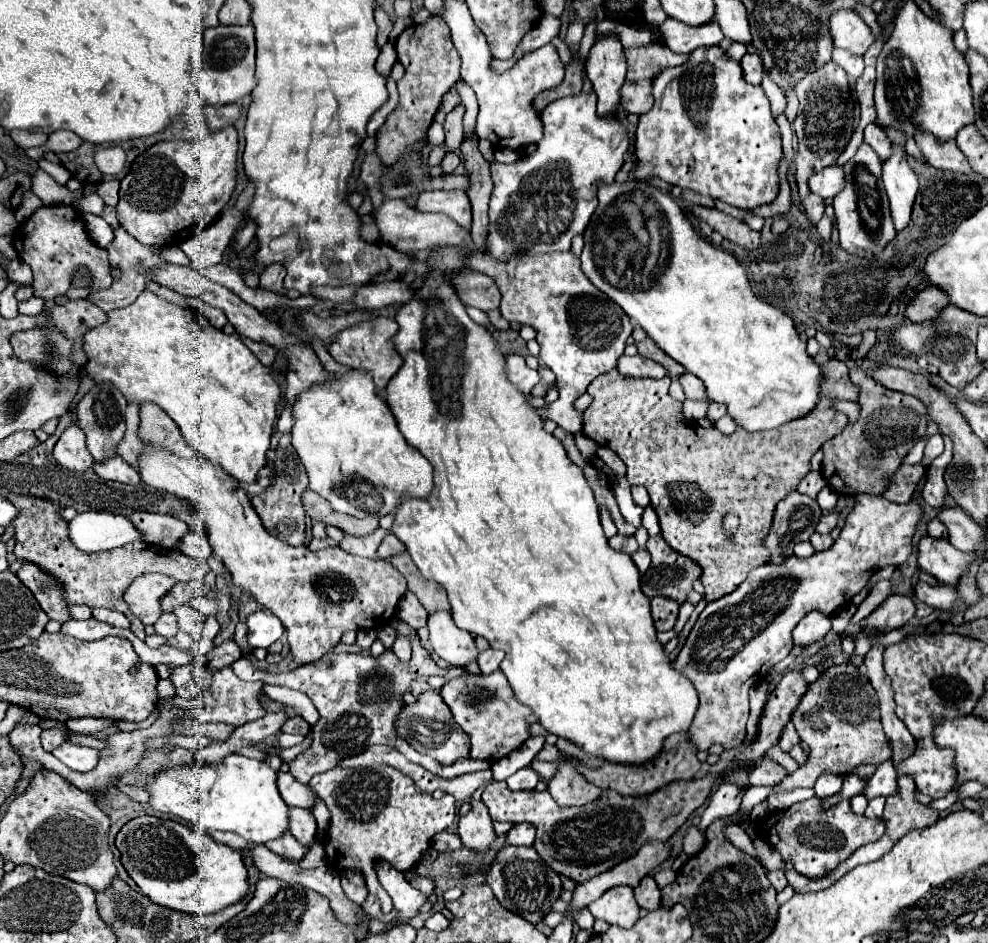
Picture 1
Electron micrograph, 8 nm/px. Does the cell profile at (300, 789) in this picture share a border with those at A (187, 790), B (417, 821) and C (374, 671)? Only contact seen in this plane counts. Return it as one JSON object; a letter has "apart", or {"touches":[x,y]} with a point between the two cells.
{"A":{"touches":[278,791]},"B":{"touches":[309,786]},"C":{"touches":[296,778]}}

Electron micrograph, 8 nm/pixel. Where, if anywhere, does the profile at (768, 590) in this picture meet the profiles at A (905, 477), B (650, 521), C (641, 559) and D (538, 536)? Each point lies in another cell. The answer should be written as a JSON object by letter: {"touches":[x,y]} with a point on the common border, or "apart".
{"A":{"touches":[895,502]},"B":"apart","C":"apart","D":{"touches":[694,689]}}

